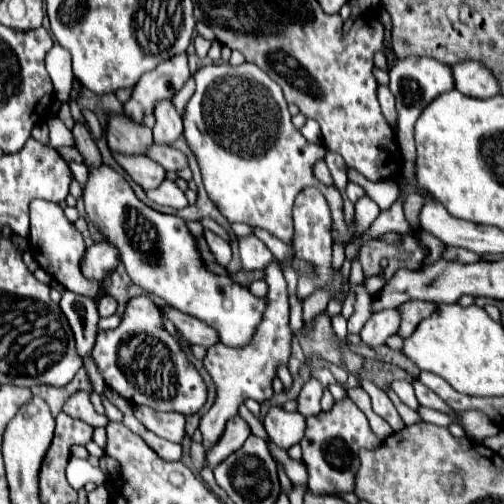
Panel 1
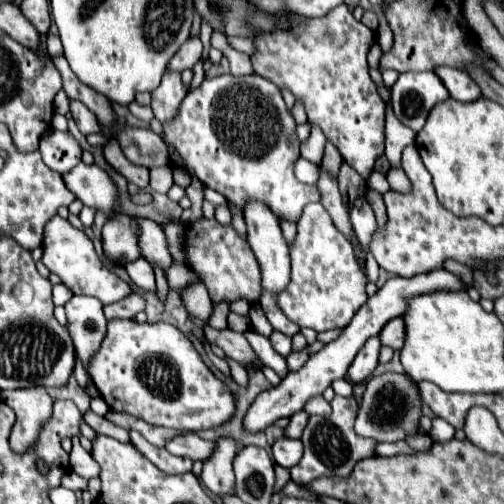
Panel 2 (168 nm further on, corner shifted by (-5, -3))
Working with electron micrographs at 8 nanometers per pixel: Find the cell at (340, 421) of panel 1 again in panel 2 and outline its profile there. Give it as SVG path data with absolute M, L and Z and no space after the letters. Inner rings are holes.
M334 396L334 400L330 404L332 404L332 414L328 418L312 416L308 420L308 426L304 428L304 434L302 434L304 456L290 470L294 482L298 482L298 484L308 484L308 482L322 478L322 476L348 478L358 460L374 456L374 452L376 452L376 446L378 446L376 440L358 436L354 432L354 420L356 420L356 414L358 414L358 404L356 404L354 396L350 396L350 398Z

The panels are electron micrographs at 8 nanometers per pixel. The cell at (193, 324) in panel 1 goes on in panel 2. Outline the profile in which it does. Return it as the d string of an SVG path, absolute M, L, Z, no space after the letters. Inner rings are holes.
M210 324L204 326L204 336L210 344L216 344L224 350L224 354L236 362L252 362L252 358L256 356L254 350L250 348L248 340L244 334L234 332L230 328L224 330L216 330Z

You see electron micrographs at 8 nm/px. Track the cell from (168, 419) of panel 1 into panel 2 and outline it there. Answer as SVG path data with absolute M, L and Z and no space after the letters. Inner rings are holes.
M184 432L166 442L166 450L174 456L188 456L192 460L204 460L212 452L214 442L202 440L196 432Z

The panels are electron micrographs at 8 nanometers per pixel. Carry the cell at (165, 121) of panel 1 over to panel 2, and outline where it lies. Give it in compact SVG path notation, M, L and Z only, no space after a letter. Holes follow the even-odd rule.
M164 74L162 84L152 92L152 110L156 120L168 124L176 118L178 108L186 96L186 88L178 74Z

